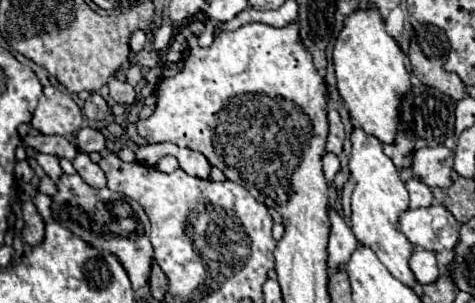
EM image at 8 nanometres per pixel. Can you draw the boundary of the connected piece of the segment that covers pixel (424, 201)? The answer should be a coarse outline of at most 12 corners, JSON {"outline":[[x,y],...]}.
{"outline":[[412,178],[406,182],[410,208],[432,206],[432,190]]}

